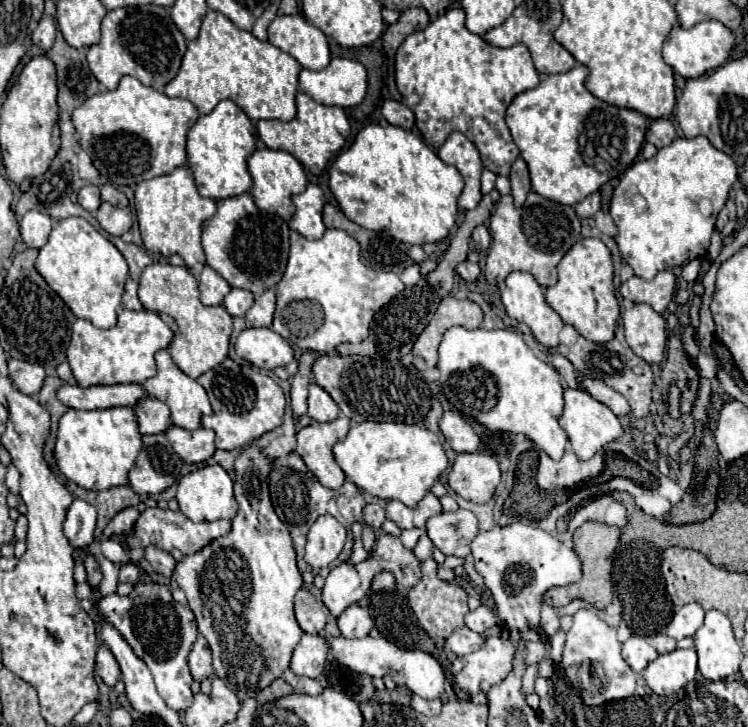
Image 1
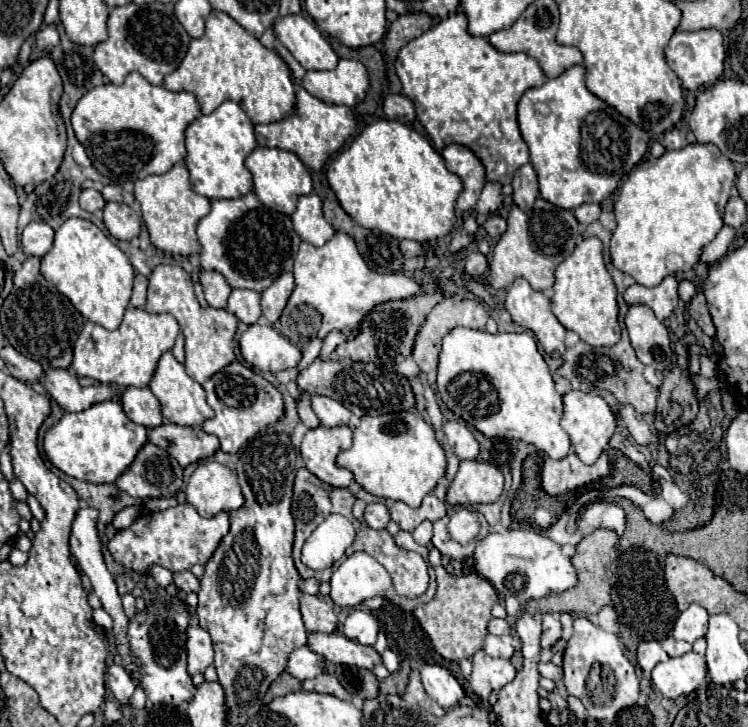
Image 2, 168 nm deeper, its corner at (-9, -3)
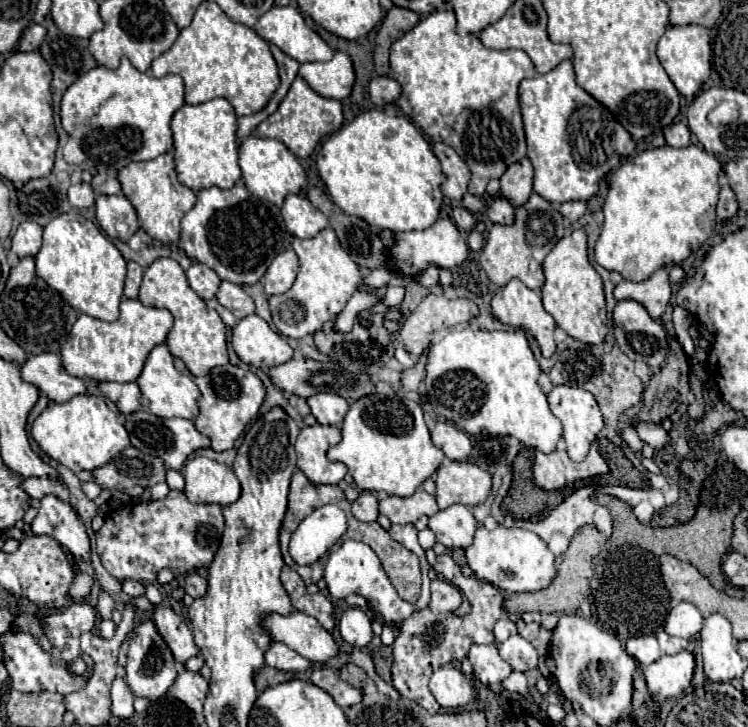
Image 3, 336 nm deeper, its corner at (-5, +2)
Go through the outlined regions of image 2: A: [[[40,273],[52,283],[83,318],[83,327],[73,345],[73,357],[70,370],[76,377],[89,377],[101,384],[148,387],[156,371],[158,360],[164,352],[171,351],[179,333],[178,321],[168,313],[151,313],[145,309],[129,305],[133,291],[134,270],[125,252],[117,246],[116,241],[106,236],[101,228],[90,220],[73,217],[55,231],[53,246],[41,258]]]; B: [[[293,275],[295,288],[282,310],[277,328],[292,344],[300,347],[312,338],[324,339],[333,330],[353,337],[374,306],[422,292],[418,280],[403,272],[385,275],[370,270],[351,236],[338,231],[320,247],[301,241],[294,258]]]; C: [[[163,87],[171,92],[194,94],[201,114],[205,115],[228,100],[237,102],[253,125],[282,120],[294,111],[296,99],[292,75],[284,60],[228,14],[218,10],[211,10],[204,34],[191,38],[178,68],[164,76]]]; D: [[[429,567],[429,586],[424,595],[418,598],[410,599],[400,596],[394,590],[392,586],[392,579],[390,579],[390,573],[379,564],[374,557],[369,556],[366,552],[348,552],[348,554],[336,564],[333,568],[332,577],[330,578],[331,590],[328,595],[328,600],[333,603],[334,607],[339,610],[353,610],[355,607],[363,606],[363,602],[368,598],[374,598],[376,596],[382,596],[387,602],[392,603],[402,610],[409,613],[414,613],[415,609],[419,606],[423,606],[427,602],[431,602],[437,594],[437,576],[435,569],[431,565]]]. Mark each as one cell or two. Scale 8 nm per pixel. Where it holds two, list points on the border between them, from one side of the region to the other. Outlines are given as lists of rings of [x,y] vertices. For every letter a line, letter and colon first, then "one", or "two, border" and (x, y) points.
A: two, border (128, 304), (121, 322), (114, 329), (107, 329), (93, 321), (84, 322)
B: one
C: one
D: one

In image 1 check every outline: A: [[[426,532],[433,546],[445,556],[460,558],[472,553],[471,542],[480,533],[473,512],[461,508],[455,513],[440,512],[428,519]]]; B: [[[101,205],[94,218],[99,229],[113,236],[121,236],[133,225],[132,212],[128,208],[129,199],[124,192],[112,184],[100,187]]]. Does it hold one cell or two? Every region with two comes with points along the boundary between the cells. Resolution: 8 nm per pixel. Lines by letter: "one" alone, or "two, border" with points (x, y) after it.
A: one
B: two, border (102, 202), (106, 201), (116, 206), (127, 208)

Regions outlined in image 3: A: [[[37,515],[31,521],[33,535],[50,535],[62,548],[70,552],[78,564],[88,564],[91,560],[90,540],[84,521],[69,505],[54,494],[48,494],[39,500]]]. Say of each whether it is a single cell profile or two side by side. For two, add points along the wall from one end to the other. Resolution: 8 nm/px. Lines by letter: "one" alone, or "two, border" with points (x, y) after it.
A: one

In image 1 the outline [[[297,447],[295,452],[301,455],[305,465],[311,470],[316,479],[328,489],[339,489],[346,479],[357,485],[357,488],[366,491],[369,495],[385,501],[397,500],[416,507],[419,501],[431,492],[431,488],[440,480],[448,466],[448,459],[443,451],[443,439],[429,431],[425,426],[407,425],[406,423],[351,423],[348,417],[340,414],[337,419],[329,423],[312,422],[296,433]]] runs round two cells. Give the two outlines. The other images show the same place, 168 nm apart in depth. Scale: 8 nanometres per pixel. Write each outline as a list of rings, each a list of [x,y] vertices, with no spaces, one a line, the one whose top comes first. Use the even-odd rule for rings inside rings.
[[[340,414],[329,423],[313,421],[296,433],[295,452],[301,455],[319,483],[328,489],[339,489],[347,479],[343,469],[335,461],[333,447],[347,437],[350,426],[348,417]]]
[[[351,423],[347,437],[333,447],[335,461],[348,480],[369,495],[385,501],[397,500],[416,507],[431,492],[448,466],[443,439],[425,426],[406,423]]]

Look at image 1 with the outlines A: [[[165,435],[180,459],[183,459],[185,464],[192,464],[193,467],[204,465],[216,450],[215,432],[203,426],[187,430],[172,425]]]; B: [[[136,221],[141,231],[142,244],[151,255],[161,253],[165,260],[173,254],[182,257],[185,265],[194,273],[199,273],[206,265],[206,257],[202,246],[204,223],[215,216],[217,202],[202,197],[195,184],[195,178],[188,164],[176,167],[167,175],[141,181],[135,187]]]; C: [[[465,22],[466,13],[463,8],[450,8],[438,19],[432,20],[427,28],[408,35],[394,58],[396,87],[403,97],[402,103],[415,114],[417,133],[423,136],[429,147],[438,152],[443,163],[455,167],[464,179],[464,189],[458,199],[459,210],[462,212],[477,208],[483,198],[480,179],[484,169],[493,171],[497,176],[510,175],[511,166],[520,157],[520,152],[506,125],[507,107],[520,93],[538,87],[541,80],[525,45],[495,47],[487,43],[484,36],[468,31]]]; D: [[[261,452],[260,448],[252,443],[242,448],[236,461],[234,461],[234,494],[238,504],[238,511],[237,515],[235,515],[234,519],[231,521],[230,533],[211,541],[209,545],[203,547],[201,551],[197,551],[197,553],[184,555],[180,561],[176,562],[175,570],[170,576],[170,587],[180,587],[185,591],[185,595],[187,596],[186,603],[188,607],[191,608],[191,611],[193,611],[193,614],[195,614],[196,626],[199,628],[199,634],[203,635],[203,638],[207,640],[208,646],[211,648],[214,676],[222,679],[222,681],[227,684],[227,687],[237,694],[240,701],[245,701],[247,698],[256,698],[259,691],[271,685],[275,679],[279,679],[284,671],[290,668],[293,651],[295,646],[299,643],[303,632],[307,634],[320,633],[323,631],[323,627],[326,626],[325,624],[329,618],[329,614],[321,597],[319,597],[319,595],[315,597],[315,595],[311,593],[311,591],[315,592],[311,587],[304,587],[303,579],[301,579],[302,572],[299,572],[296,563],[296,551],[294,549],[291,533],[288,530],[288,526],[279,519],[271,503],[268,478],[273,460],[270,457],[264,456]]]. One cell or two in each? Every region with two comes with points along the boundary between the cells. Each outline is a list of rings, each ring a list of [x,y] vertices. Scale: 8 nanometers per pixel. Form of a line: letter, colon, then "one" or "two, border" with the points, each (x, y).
A: one
B: one
C: two, border (437, 151), (444, 140), (454, 130), (458, 130), (474, 144), (484, 168)
D: two, border (303, 587), (293, 597), (294, 617), (303, 631)

